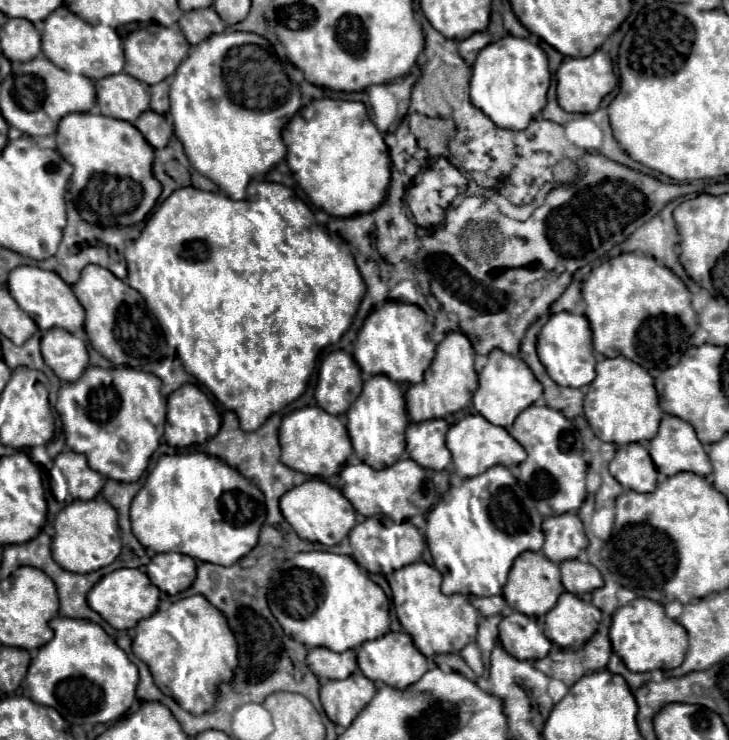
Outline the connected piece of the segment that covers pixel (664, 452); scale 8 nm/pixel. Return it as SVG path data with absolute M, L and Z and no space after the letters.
M665 414L657 436L649 442L649 454L659 472L673 476L691 470L699 476L711 472L711 464L693 426L677 416Z

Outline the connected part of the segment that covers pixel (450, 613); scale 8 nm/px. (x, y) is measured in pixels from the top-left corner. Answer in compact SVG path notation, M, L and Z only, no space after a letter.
M421 560L397 570L388 577L388 582L393 590L393 606L397 618L403 630L411 634L415 646L425 656L443 654L443 652L455 654L475 638L477 620L479 620L477 608L473 608L467 596L463 594L445 596L441 592L441 574L437 572L437 568Z

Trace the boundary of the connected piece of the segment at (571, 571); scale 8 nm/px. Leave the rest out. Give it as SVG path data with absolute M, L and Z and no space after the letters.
M565 560L559 564L559 568L561 568L561 582L565 590L571 594L585 594L603 586L599 570L589 562Z

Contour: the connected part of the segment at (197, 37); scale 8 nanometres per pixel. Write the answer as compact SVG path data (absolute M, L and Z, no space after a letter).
M201 8L201 10L185 12L179 18L179 28L183 30L183 34L189 40L189 44L195 46L201 40L205 40L205 36L223 32L225 30L225 24L217 16L217 12L213 12L213 8Z

